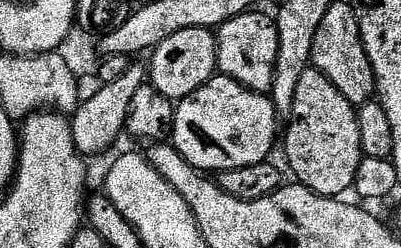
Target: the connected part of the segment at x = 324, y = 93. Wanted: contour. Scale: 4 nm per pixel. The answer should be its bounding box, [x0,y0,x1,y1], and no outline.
[284,66,364,198]

